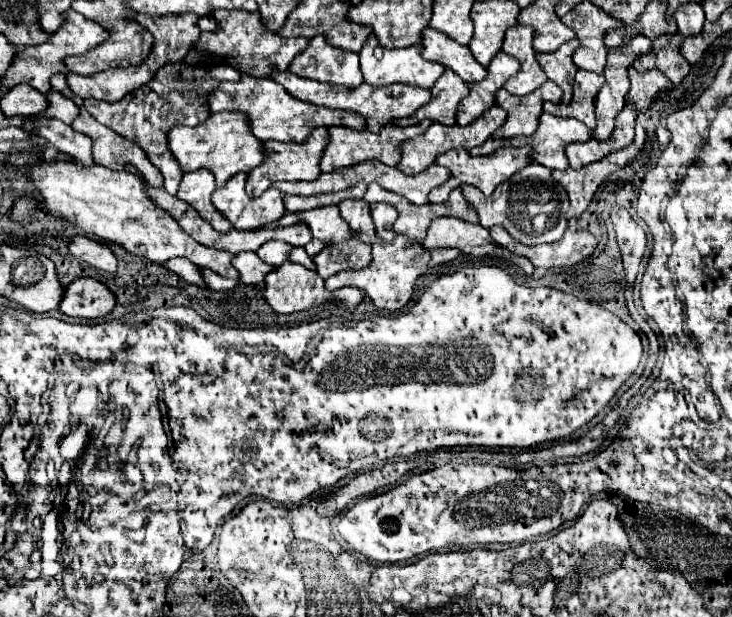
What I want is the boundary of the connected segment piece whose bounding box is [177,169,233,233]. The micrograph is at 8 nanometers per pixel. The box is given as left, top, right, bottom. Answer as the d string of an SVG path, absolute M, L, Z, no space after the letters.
M199 169L199 171L183 175L177 197L181 201L189 203L209 225L213 225L215 231L227 233L233 229L233 225L229 225L229 221L213 207L213 203L211 203L213 191L215 191L213 175L209 175L209 171Z

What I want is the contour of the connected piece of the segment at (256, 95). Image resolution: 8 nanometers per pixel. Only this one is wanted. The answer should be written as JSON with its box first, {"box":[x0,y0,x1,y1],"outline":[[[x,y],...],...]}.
{"box":[207,73,365,143],"outline":[[[245,73],[235,83],[223,81],[221,85],[217,85],[207,95],[207,109],[211,113],[219,113],[223,109],[245,113],[247,119],[249,119],[251,133],[261,141],[277,139],[277,141],[301,143],[309,137],[311,129],[331,127],[331,125],[345,125],[345,127],[357,129],[357,131],[365,129],[365,119],[361,119],[361,115],[353,115],[353,111],[333,111],[333,109],[327,109],[327,107],[317,107],[317,105],[311,105],[311,103],[303,103],[299,99],[293,99],[273,79],[255,79],[255,77],[245,75]]]}

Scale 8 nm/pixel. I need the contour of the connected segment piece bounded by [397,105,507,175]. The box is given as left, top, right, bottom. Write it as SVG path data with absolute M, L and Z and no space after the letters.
M495 105L495 107L491 107L491 111L485 111L485 115L477 117L469 127L457 127L457 125L455 127L445 127L441 123L433 123L423 135L419 135L415 139L409 139L409 141L405 141L401 145L401 161L397 163L397 169L403 171L403 173L407 173L407 175L417 175L419 171L427 169L437 159L437 155L447 153L449 149L463 147L463 149L469 151L469 149L485 143L501 127L501 123L505 119L507 119L507 113L501 107Z

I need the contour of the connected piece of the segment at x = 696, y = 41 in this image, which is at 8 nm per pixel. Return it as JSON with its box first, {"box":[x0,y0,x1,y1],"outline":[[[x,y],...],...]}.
{"box":[681,35,705,65],"outline":[[[693,35],[693,37],[687,37],[683,43],[681,43],[681,53],[683,57],[693,65],[699,61],[699,57],[703,55],[705,51],[705,41],[701,35]]]}

